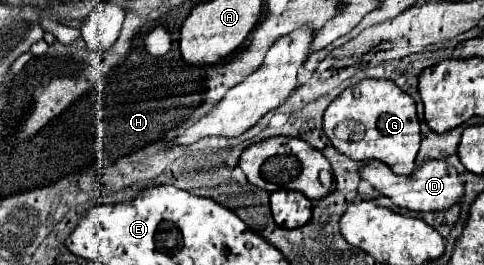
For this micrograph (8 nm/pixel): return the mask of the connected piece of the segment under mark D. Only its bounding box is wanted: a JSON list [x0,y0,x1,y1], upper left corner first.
[360,161,464,211]

